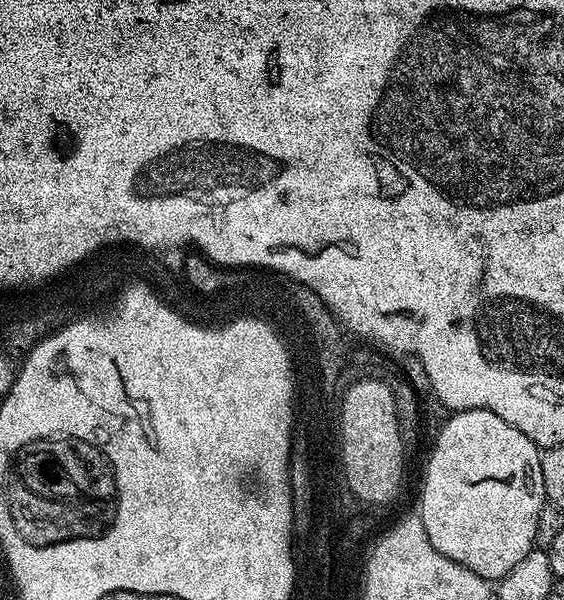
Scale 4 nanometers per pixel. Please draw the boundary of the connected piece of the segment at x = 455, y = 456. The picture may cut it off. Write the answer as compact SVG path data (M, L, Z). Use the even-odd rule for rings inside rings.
M484 408L465 410L448 417L427 460L417 515L423 522L429 542L433 542L435 549L445 554L445 558L473 570L473 574L482 580L497 582L536 547L538 515L545 505L539 461L541 449L525 438L521 430L509 426L505 418L497 418L497 414Z

